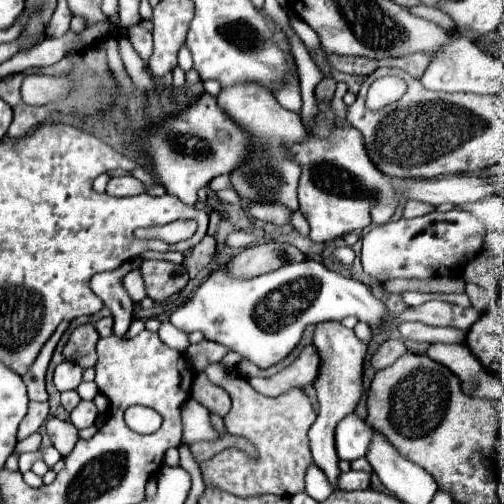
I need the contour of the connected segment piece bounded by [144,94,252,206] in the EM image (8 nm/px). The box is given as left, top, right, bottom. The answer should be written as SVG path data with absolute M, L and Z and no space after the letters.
M202 94L182 116L150 128L144 150L150 154L158 180L168 194L194 206L198 188L208 186L208 182L220 174L234 172L248 160L250 140L250 134L218 106L214 96Z

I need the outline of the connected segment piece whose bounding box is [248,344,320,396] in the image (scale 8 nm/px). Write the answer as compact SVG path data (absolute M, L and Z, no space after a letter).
M314 344L304 346L302 354L284 370L270 378L248 378L248 384L266 396L280 396L290 388L306 388L316 382L320 370L320 356Z

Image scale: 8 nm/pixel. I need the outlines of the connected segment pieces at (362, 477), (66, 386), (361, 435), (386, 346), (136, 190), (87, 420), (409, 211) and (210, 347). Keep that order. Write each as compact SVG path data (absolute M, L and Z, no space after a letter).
M342 472L338 478L340 490L368 490L370 488L370 474L368 472Z
M62 362L56 366L56 388L58 392L66 392L66 390L76 390L78 384L82 382L82 368L78 364L72 362Z
M348 414L342 422L338 422L334 438L336 438L338 458L352 462L356 458L350 458L350 456L362 458L366 454L372 438L372 428L356 414Z
M386 340L386 342L378 348L378 352L372 356L372 366L374 366L376 370L382 370L382 368L394 364L406 350L408 350L408 348L404 346L402 340Z
M122 176L122 178L112 178L106 192L112 196L132 196L132 194L144 194L146 188L134 176Z
M82 400L82 402L72 410L72 414L70 414L70 422L72 422L78 430L84 430L84 428L92 426L92 424L96 422L96 418L98 418L98 412L96 412L94 402L84 402L84 400Z
M410 200L410 202L406 204L406 208L404 208L404 216L406 216L406 218L414 218L414 216L430 214L430 212L434 212L434 210L436 210L436 208L434 208L434 206L430 206L430 204L426 204L426 202Z
M202 340L198 344L192 344L188 350L186 350L186 360L188 364L196 370L196 372L202 372L204 366L208 366L210 362L220 362L230 350L218 342L212 342L212 340Z

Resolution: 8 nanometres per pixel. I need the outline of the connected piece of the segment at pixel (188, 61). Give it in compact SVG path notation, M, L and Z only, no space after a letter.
M186 44L182 45L182 48L180 48L180 52L178 53L178 66L185 72L188 72L188 70L193 68L192 55Z

